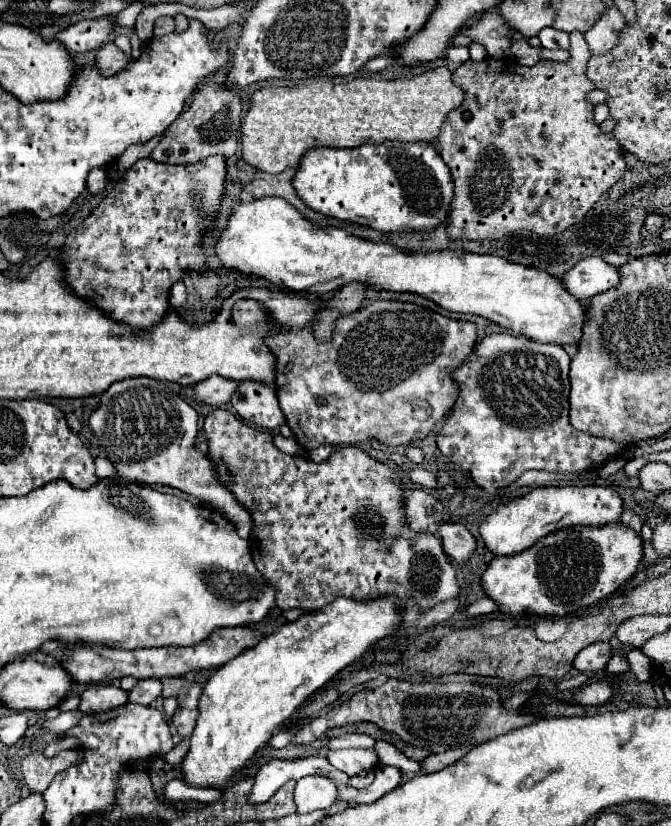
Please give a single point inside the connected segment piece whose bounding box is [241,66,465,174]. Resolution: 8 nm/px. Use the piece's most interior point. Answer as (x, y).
(283, 123)

